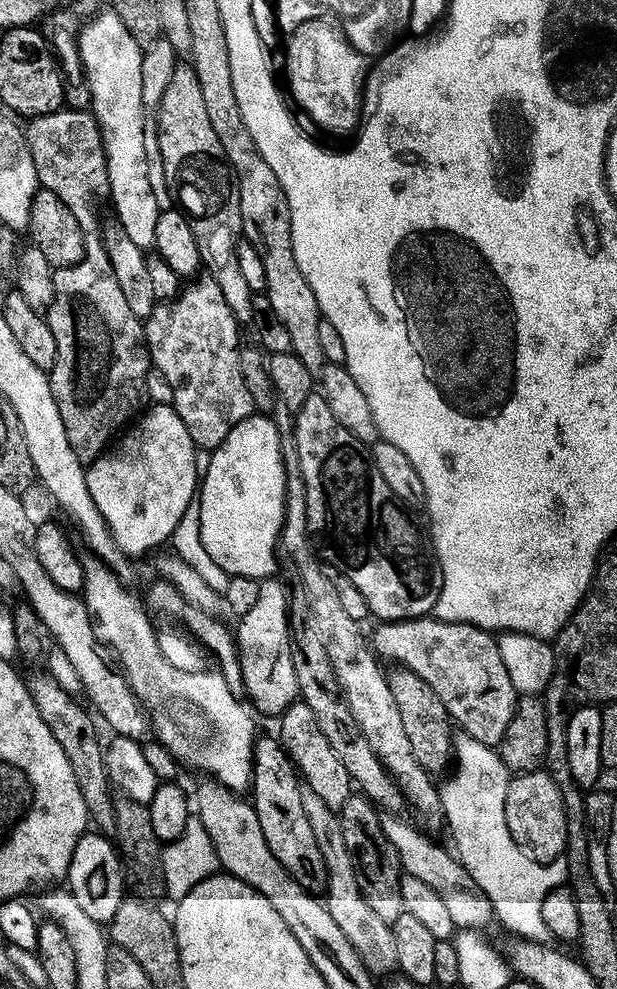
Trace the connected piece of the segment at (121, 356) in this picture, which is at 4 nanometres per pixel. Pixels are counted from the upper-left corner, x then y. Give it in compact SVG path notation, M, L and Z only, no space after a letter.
M61 110L45 116L33 116L27 124L26 139L30 158L34 160L37 185L58 194L58 198L62 198L62 202L70 206L70 214L78 218L80 228L84 231L84 257L74 266L52 269L54 298L46 309L46 319L50 334L54 334L54 346L58 350L48 377L48 385L54 394L54 402L58 402L58 414L62 414L62 426L66 426L70 450L82 462L91 462L102 455L113 443L117 433L141 411L140 399L145 399L144 383L150 371L148 345L144 342L141 317L130 310L126 297L122 294L122 286L118 286L118 278L114 278L114 266L100 233L100 220L96 217L96 200L92 197L92 192L108 192L108 171L104 143L95 118L86 110Z

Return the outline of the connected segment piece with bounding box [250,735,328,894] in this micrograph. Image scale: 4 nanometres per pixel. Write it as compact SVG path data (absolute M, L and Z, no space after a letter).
M261 735L252 750L252 782L250 785L250 803L258 814L258 826L262 826L262 838L270 846L270 854L282 862L282 866L298 882L298 886L307 888L313 894L325 891L328 882L326 862L322 850L318 850L318 838L314 838L314 826L302 810L300 797L301 781L298 773L288 759L288 753L275 735Z

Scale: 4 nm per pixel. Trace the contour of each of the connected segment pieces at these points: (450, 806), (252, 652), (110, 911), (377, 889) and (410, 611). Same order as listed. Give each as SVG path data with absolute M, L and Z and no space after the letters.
M463 734L457 735L454 764L457 764L456 773L442 784L440 797L446 828L456 839L455 851L460 863L492 903L497 921L501 920L525 941L547 941L546 922L542 922L542 898L546 898L551 888L559 888L565 883L565 869L532 860L514 842L506 826L504 809L510 773L495 747Z
M276 578L261 580L256 604L245 616L239 617L237 624L240 625L234 628L236 653L240 656L240 673L247 699L257 713L278 718L298 699L294 658L290 658L288 588L280 585Z
M85 831L78 846L74 846L66 888L74 898L78 898L78 906L82 906L82 910L86 910L86 914L90 914L90 918L101 926L107 925L114 918L118 906L125 898L124 876L126 880L126 869L115 843L99 831Z
M362 794L348 796L338 810L342 838L354 865L354 874L363 897L370 905L370 910L387 924L393 924L404 912L401 898L400 879L402 869L394 846L385 836L381 815L376 806Z
M314 390L311 392L306 398L306 402L302 402L302 406L298 409L295 409L294 412L294 427L292 430L292 437L294 438L294 442L296 443L296 449L298 450L298 462L300 463L300 477L302 478L302 482L306 486L306 518L308 519L308 531L310 533L311 539L314 541L315 547L318 549L318 555L323 561L325 565L329 569L338 571L342 573L346 578L350 578L350 582L354 582L354 586L358 586L358 590L362 593L362 598L366 598L366 606L368 607L369 613L373 617L377 616L375 619L380 622L387 622L390 620L416 620L420 616L429 615L435 609L436 603L438 602L438 598L440 597L440 591L442 590L442 574L440 573L440 562L436 558L436 553L430 547L429 541L426 539L424 541L424 536L422 533L416 529L416 524L411 520L409 509L405 508L403 504L400 503L398 498L394 498L394 494L390 490L390 486L386 486L386 482L382 479L382 474L378 474L378 470L374 465L372 465L371 459L366 455L365 445L360 443L358 438L354 438L354 434L350 434L350 430L346 430L346 426L341 426L338 423L338 418L334 418L334 413L330 411L330 406L326 406L326 398L322 398L319 394L319 391Z

